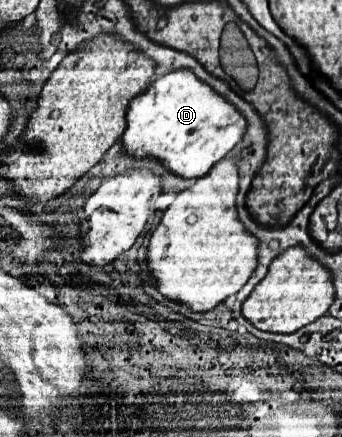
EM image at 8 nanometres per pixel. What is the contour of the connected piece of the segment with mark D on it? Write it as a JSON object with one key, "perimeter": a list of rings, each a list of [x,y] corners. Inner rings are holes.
{"perimeter":[[[174,70],[154,80],[126,110],[128,126],[120,138],[122,152],[132,158],[160,160],[180,178],[200,178],[234,148],[246,130],[244,116],[190,70]]]}

